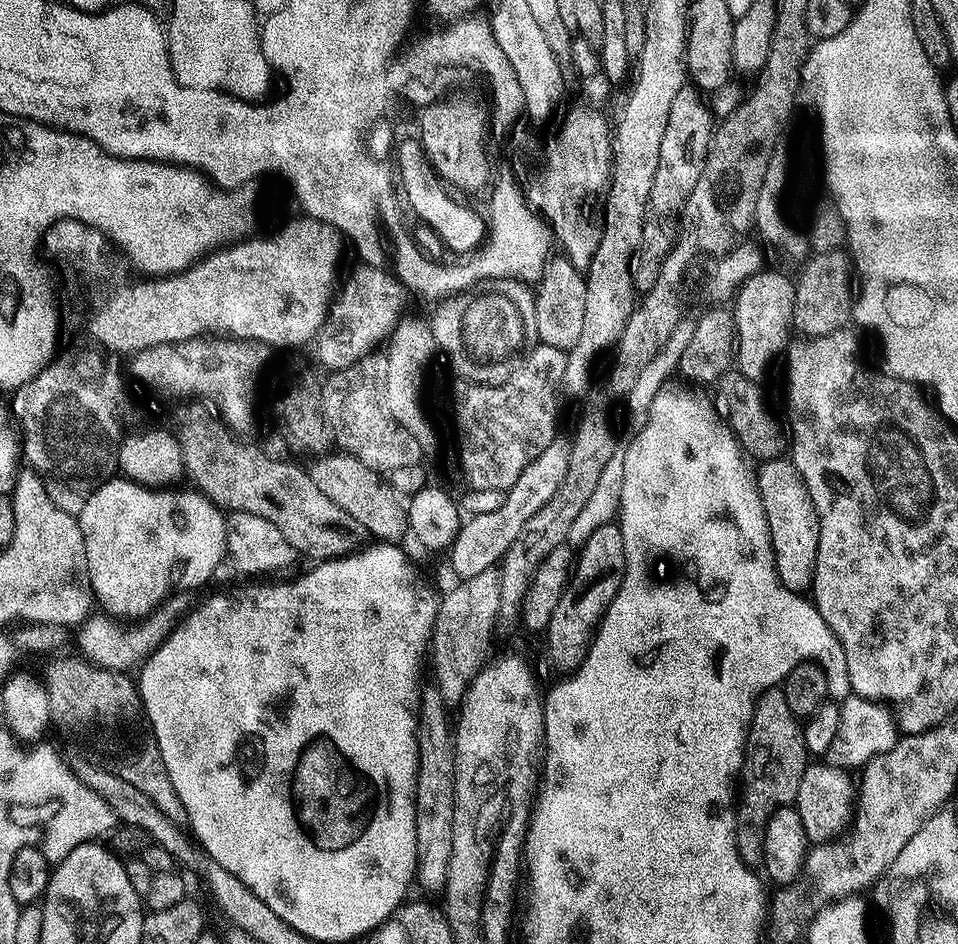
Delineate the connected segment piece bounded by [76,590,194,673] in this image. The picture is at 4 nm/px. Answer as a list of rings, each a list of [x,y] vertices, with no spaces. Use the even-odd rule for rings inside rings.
[[[176,590],[167,600],[163,600],[149,616],[141,616],[138,620],[122,620],[107,614],[89,615],[83,624],[79,625],[76,644],[85,661],[91,667],[105,672],[123,672],[135,669],[144,663],[158,646],[166,640],[183,620],[185,614],[193,607],[193,593],[188,590]],[[133,667],[133,668],[132,668]],[[132,668],[132,669],[128,669]]]

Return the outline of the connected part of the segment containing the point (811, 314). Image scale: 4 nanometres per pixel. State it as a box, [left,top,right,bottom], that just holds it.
[792,250,854,338]

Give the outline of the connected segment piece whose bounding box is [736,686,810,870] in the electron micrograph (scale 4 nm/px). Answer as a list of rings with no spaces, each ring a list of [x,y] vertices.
[[[783,687],[766,690],[754,706],[748,737],[744,743],[744,764],[738,777],[736,805],[736,845],[742,862],[756,870],[764,863],[766,826],[779,808],[796,803],[798,782],[810,763],[804,744],[804,729],[786,704]]]

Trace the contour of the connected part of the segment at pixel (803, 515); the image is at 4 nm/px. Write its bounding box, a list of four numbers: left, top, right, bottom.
[755,458,820,593]

